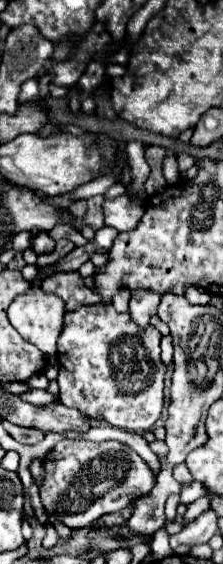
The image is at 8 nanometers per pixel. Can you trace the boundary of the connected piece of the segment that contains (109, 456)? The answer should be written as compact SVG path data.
M59 441L45 457L45 479L39 487L41 503L47 515L83 515L75 517L71 529L91 525L103 513L119 511L131 505L135 495L145 495L153 489L155 479L147 463L127 445L119 441Z

